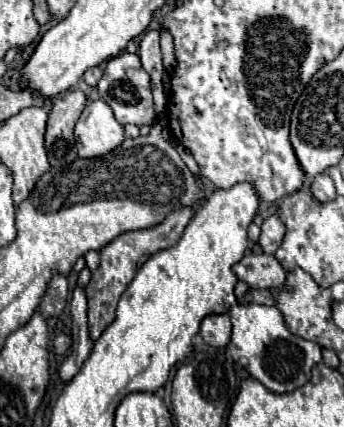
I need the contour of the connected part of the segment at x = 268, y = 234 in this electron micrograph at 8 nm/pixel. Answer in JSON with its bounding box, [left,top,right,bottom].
[260,214,286,254]

